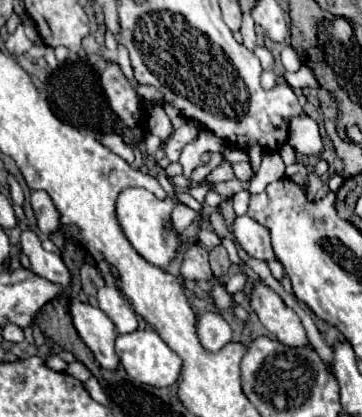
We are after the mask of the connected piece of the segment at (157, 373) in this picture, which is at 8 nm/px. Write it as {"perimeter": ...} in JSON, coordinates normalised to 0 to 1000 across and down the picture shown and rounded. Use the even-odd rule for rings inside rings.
{"perimeter":[[[373,791],[362,801],[334,801],[318,815],[318,844],[334,859],[334,878],[345,882],[345,892],[406,926],[428,926],[428,930],[461,930],[472,921],[489,916],[494,897],[500,897],[500,859],[445,815],[445,806],[417,791]]]}

